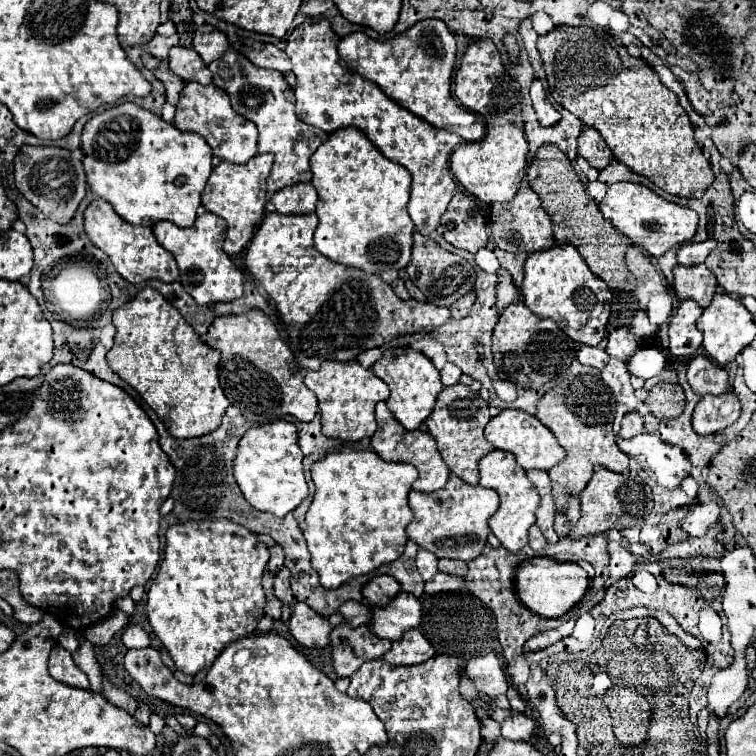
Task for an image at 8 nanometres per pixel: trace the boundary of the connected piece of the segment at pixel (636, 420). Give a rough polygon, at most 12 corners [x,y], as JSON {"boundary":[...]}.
{"boundary":[[637,412],[621,422],[619,436],[633,438],[643,432],[643,418]]}

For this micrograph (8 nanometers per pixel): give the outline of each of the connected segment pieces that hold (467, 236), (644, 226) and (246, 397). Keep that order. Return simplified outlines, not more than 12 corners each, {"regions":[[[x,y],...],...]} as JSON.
{"regions":[[[465,192],[441,216],[449,244],[471,254],[489,240],[485,216]],[[637,182],[599,202],[619,232],[659,258],[695,236],[695,210]],[[253,308],[213,320],[225,396],[249,422],[311,422],[273,320]]]}

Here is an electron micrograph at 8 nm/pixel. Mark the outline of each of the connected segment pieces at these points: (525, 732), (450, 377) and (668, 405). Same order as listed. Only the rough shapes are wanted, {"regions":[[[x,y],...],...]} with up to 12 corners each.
{"regions":[[[521,712],[501,726],[503,738],[529,742],[535,722]],[[445,364],[441,370],[443,386],[459,382],[461,370],[455,364]],[[657,384],[645,400],[657,418],[683,412],[685,394],[679,384]]]}

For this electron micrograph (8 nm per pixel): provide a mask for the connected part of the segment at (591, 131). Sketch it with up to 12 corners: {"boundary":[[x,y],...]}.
{"boundary":[[595,128],[579,136],[579,154],[597,170],[611,164],[613,154]]}

